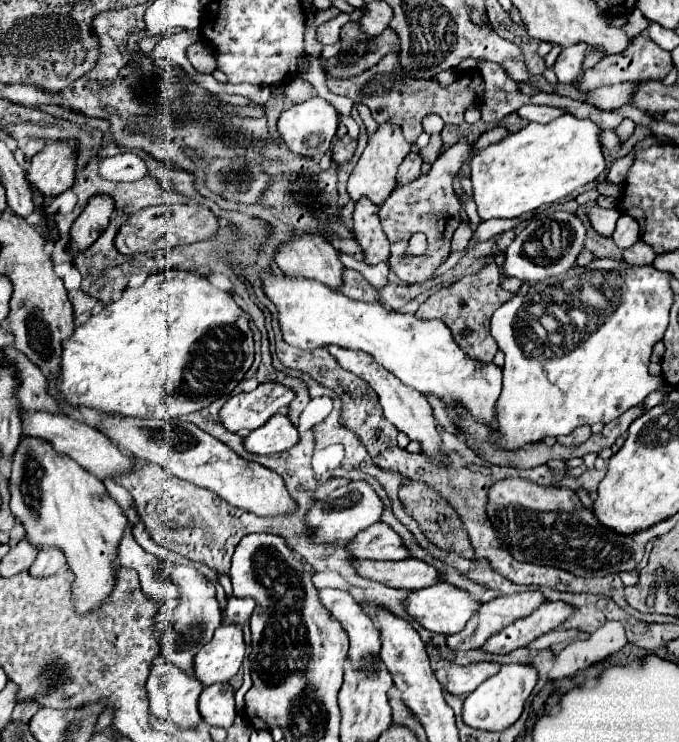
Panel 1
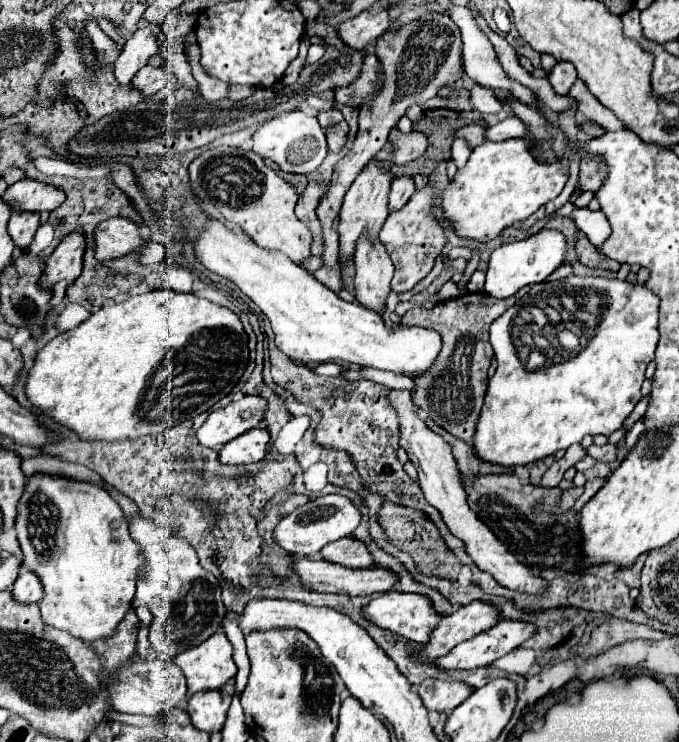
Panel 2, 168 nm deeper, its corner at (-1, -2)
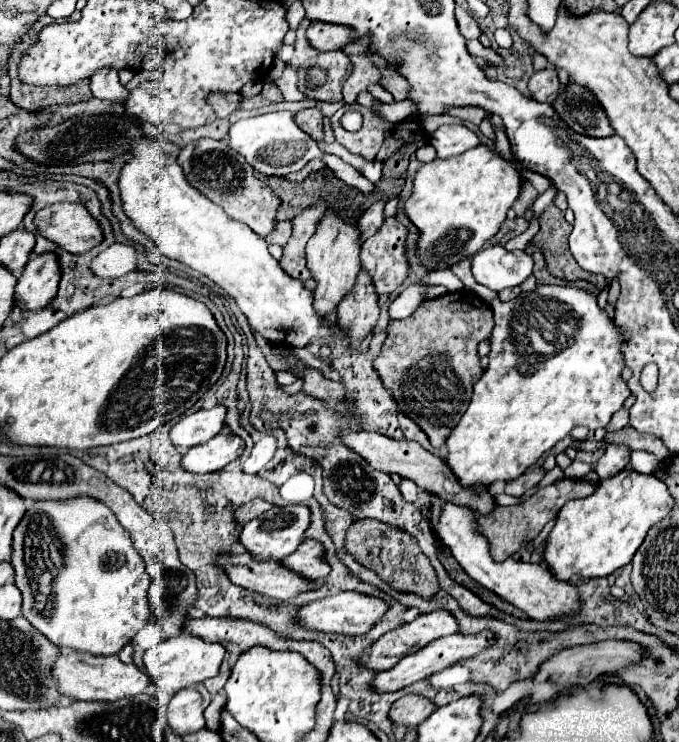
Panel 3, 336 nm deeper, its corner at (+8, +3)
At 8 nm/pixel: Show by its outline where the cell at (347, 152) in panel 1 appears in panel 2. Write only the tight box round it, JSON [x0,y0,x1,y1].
[326,123,348,153]

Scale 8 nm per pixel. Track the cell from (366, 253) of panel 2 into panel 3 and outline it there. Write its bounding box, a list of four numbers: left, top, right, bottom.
[337,272,379,342]

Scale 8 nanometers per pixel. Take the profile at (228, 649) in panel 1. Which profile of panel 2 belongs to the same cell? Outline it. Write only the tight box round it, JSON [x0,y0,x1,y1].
[174,633,238,695]

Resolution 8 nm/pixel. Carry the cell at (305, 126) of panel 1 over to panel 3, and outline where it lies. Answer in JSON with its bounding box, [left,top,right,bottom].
[229,112,327,176]

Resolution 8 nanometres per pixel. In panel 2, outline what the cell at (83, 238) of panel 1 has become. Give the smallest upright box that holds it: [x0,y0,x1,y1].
[42,231,86,287]

